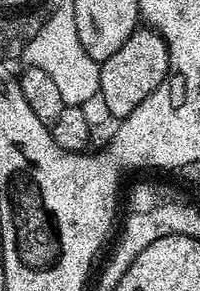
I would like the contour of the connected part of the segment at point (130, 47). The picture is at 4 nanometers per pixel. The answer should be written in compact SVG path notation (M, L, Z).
M147 27L135 29L130 35L130 39L126 39L126 43L122 43L122 47L118 47L118 51L114 51L114 55L110 55L110 59L99 62L100 90L98 97L99 100L104 100L105 111L110 116L116 117L115 119L128 117L130 111L134 111L134 107L138 107L138 103L145 101L166 79L169 63L170 55L164 38L155 29Z

